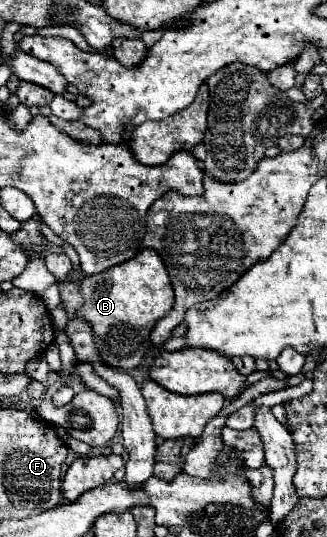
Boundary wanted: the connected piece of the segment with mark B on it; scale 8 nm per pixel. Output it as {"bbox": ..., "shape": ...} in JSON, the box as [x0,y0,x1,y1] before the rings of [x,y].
{"bbox":[81,250,175,370],"shape":[[[143,250],[135,258],[109,268],[95,276],[83,278],[85,306],[81,316],[91,324],[95,332],[95,344],[101,352],[101,360],[107,366],[131,370],[139,366],[145,356],[145,326],[155,326],[173,308],[175,294],[161,256],[153,250]]]}

